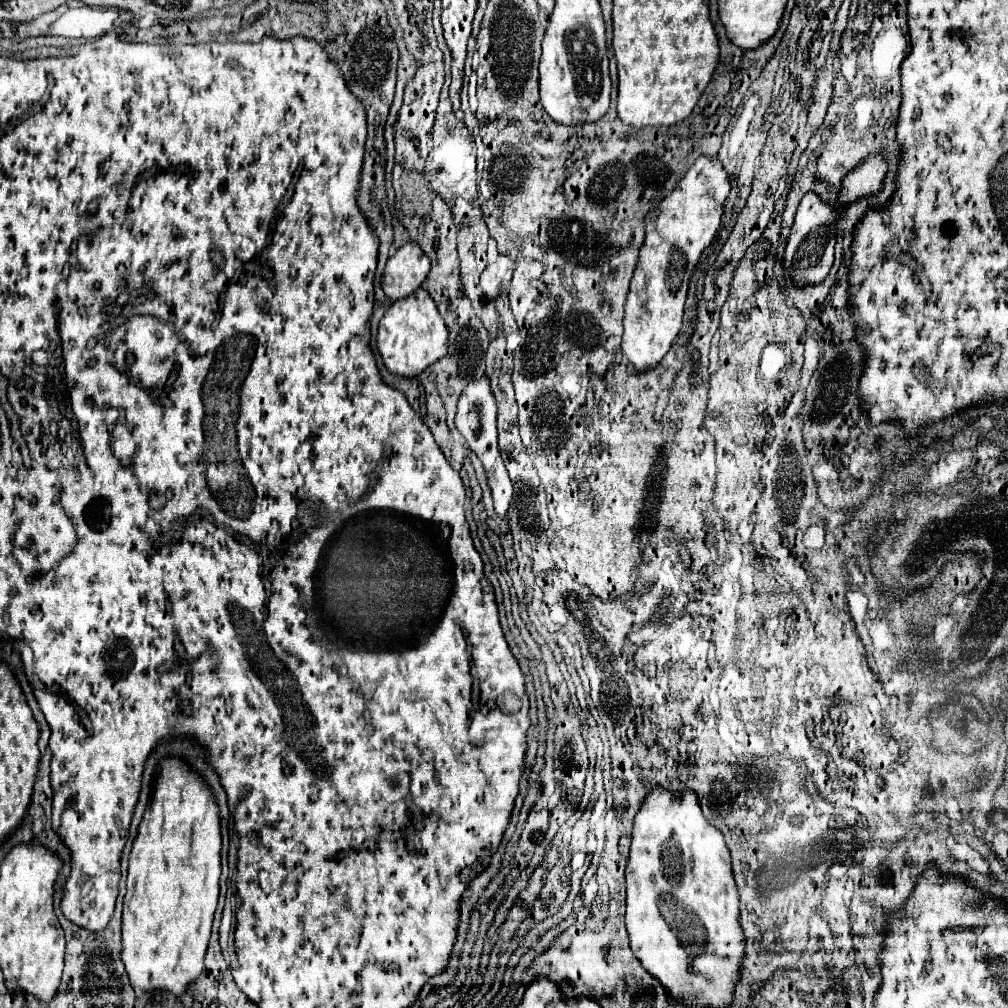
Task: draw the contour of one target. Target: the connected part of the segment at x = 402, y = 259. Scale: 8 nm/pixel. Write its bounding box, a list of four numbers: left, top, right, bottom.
[381,242,431,300]

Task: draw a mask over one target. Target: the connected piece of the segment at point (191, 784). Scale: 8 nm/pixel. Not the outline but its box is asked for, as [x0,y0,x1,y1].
[121,758,221,994]

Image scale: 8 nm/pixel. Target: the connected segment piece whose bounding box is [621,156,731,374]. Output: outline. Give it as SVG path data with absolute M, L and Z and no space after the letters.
M701 156L681 180L681 188L665 196L659 210L645 216L645 244L639 252L639 264L625 304L625 334L621 342L623 354L637 374L655 368L679 334L691 272L717 234L729 188L729 176L721 162Z

